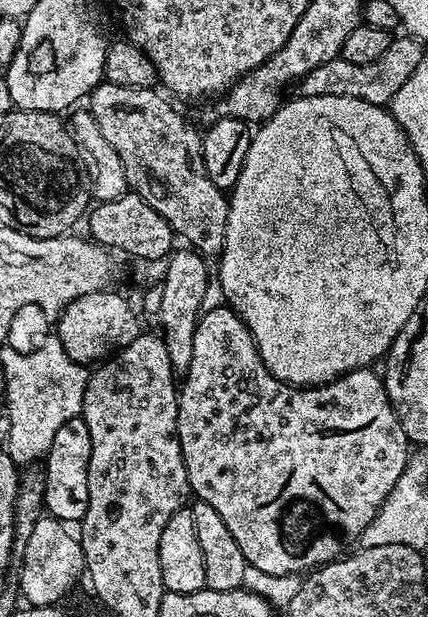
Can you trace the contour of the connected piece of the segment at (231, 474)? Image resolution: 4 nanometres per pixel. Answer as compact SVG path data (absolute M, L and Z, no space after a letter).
M225 304L208 310L199 317L196 324L192 340L192 364L181 379L178 391L178 439L184 456L184 468L188 472L191 495L197 501L212 504L212 508L216 508L217 514L224 519L224 525L231 530L236 544L240 544L240 552L244 552L247 566L255 566L261 572L271 573L272 576L305 575L319 566L343 557L357 543L364 528L372 524L376 512L392 492L396 480L400 480L406 463L412 457L412 444L406 438L404 428L400 428L400 420L388 400L386 383L380 377L379 371L377 374L374 368L350 370L322 386L290 386L279 378L273 378L268 372L256 348L252 332L236 311Z

